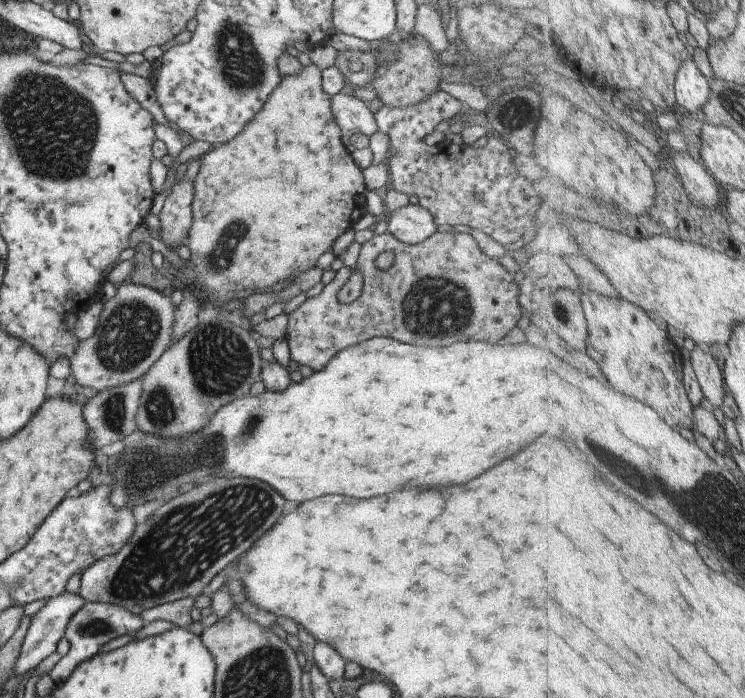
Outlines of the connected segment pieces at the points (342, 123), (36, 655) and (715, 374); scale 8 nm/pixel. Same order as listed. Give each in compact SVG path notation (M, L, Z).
M346 90L330 96L330 111L339 128L341 146L350 154L356 149L348 142L353 133L370 136L377 130L374 114L367 109L367 104Z
M65 590L61 594L46 600L39 611L30 618L18 657L14 662L13 676L11 677L21 677L22 674L29 672L31 668L35 668L41 660L49 656L49 653L52 652L52 647L64 636L64 628L68 618L74 615L83 606L83 603L84 600L78 594L69 593Z
M695 346L692 351L692 363L706 399L714 407L723 408L723 398L727 393L726 382L724 372L721 372L715 357L712 354L705 354L701 348Z

